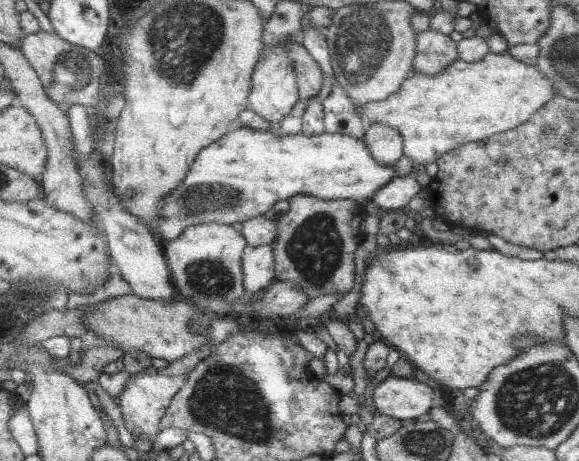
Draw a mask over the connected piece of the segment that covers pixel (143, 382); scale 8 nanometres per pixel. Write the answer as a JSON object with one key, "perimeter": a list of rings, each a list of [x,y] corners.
{"perimeter":[[[154,369],[129,376],[118,400],[118,405],[126,422],[126,429],[133,436],[134,433],[140,433],[140,435],[144,435],[154,442],[161,432],[160,422],[164,413],[166,413],[166,409],[170,406],[172,397],[182,388],[187,378],[186,373],[170,377],[169,375],[159,374]]]}

